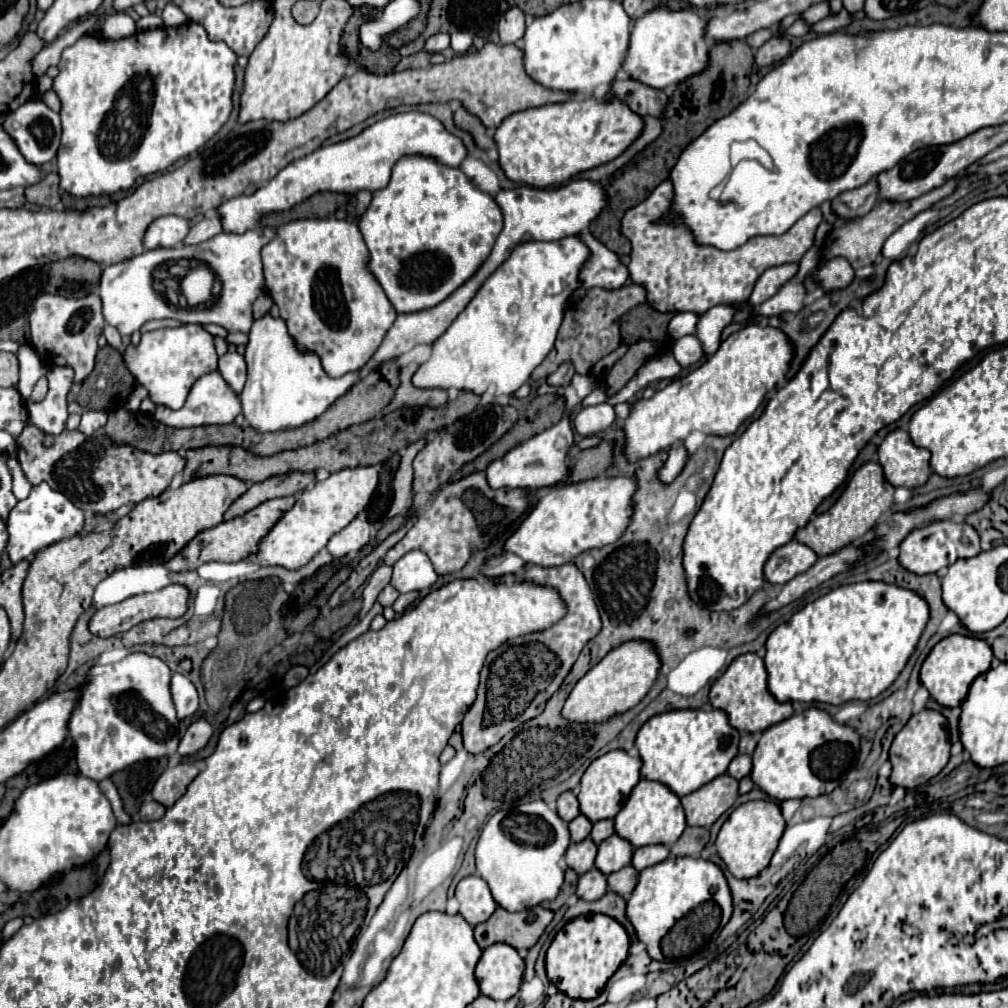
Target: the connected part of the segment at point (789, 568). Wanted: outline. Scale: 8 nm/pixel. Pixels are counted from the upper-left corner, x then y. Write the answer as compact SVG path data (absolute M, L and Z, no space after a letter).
M792 539L790 543L778 547L770 555L770 559L764 565L764 577L770 583L784 585L796 575L806 573L816 561L818 561L818 555L810 547Z

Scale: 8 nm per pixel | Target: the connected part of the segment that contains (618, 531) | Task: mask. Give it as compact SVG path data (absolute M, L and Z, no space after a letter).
M632 475L596 477L552 487L540 497L526 521L522 521L518 531L506 541L506 551L520 555L526 563L540 567L560 567L590 549L612 545L632 523L634 493L636 477Z

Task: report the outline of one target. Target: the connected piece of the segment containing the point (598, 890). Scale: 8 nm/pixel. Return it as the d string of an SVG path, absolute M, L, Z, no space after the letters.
M590 869L588 873L580 875L578 889L576 889L580 899L584 899L584 901L598 901L606 891L608 891L608 877L602 871Z

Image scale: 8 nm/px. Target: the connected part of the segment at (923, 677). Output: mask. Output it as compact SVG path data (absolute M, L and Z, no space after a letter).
M950 635L938 641L930 651L930 655L926 657L920 669L920 681L930 691L932 699L936 699L940 705L958 707L966 699L972 681L980 673L986 673L990 669L992 659L994 659L994 653L984 639L976 639L968 635Z

